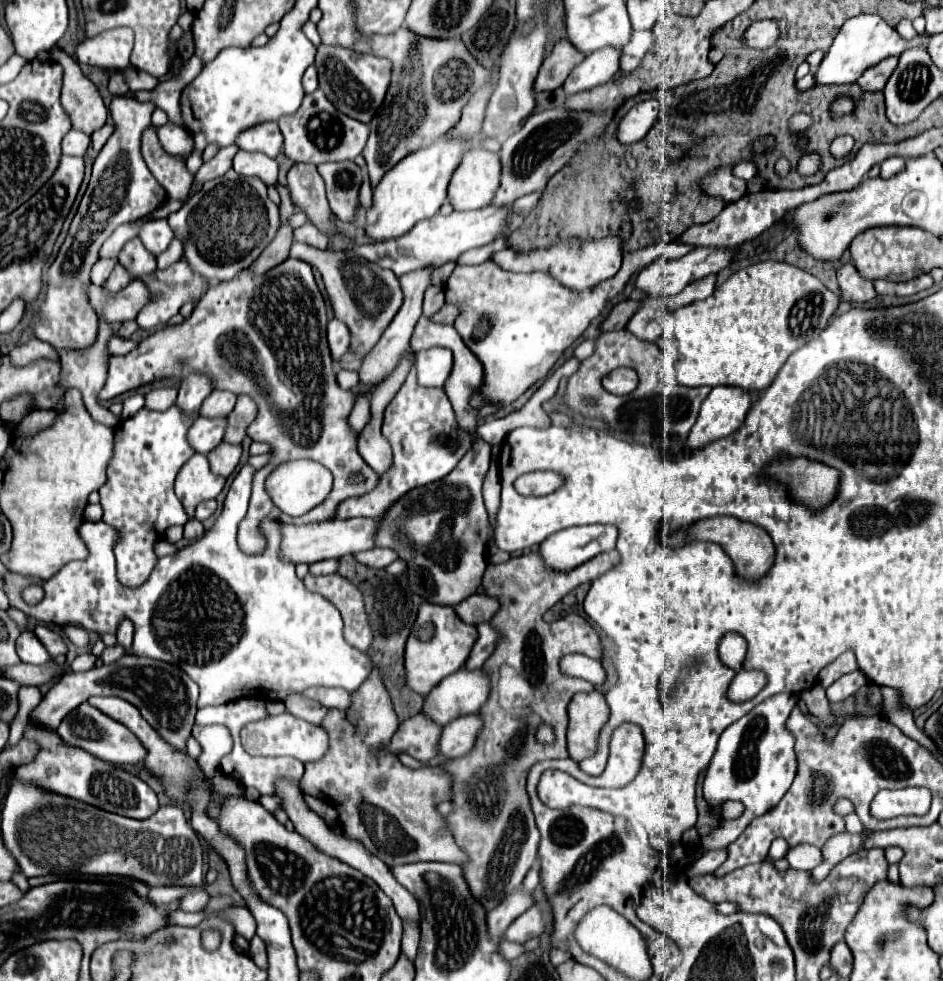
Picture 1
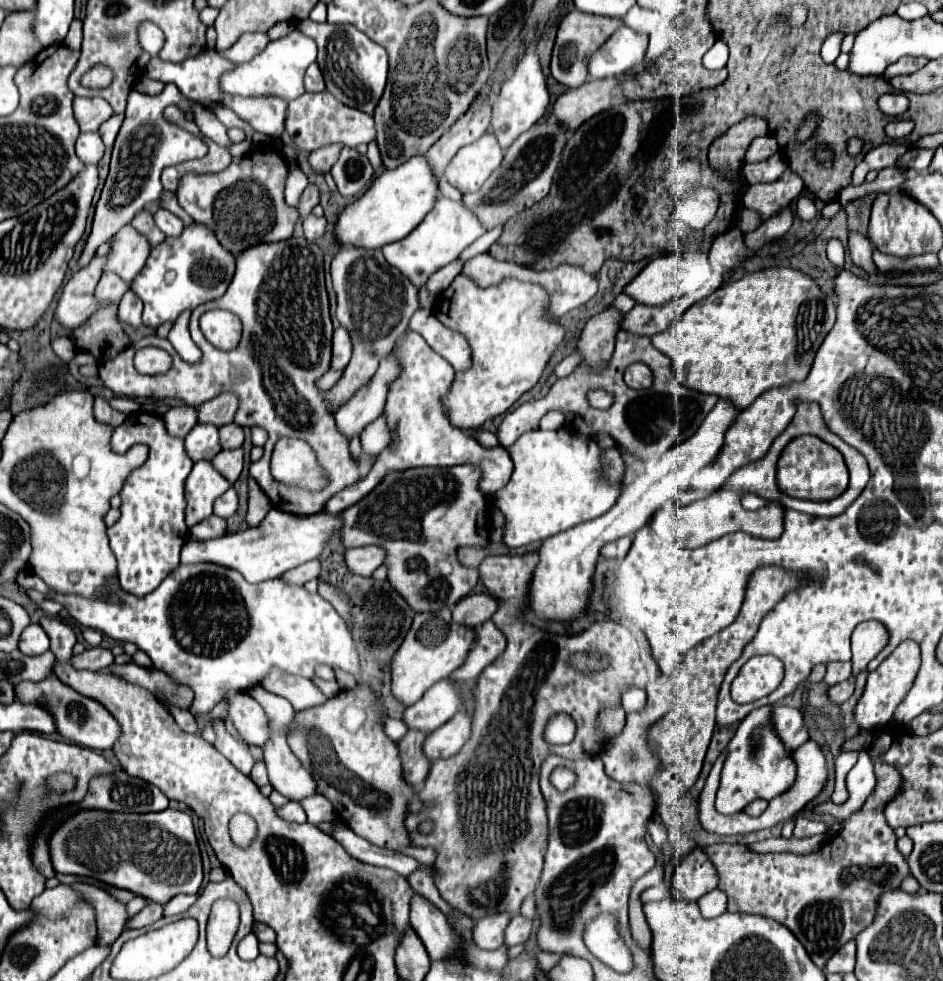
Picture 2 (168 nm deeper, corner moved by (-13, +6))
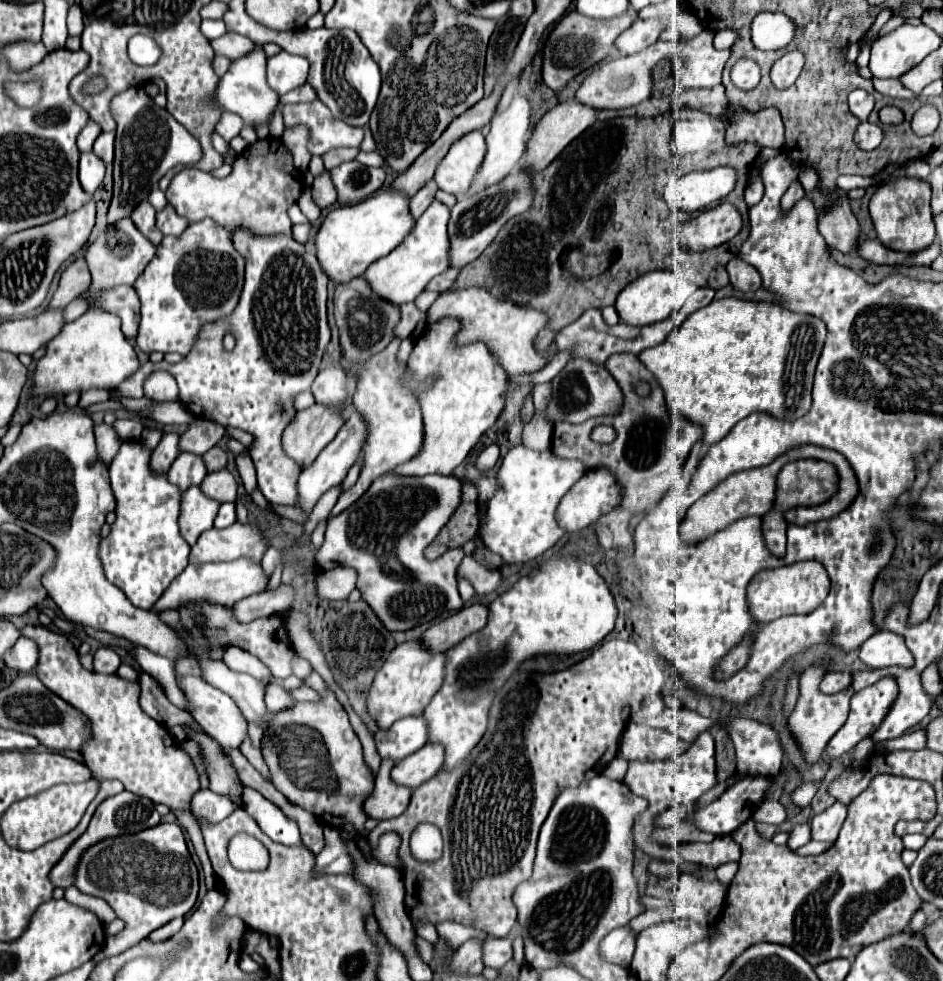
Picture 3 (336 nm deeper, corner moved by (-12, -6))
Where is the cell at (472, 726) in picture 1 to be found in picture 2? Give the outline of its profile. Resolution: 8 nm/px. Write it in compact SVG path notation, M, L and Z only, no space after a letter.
M457 712L441 728L427 734L423 742L423 754L431 758L431 762L455 756L467 742L467 736L471 736L471 716L467 716L465 712Z

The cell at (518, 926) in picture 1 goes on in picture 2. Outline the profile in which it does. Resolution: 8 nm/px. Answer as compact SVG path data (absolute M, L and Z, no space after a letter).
M521 914L513 916L505 928L505 946L515 946L515 944L523 944L527 942L529 934L531 934L531 922L525 920Z

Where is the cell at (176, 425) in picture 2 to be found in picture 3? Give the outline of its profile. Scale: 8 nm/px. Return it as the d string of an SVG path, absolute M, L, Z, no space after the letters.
M166 432L160 440L160 444L152 452L152 466L154 470L162 472L172 466L172 462L178 456L178 434L176 432Z

